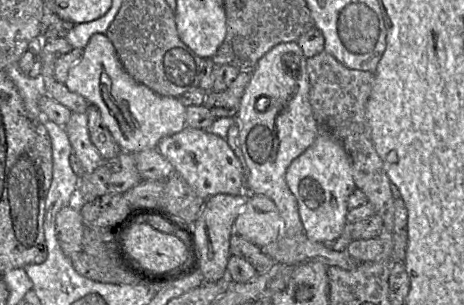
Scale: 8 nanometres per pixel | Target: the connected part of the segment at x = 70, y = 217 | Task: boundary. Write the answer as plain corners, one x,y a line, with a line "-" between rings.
70,206
62,208
56,216
55,225
63,253
70,257
81,252
85,225
79,211

